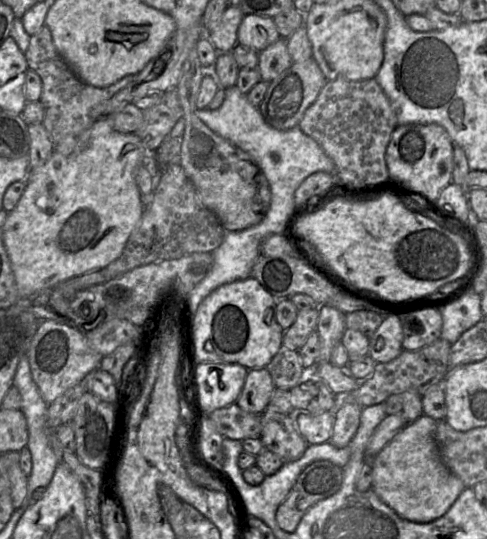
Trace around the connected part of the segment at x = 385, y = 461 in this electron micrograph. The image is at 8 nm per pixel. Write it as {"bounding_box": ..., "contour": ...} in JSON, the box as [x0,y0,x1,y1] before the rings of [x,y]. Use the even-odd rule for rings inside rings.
{"bounding_box":[370,415,466,523],"contour":[[[426,415],[407,424],[374,458],[370,460],[373,470],[371,489],[382,502],[401,518],[416,523],[429,523],[443,516],[466,488],[462,480],[443,463],[434,433],[438,421]]]}

